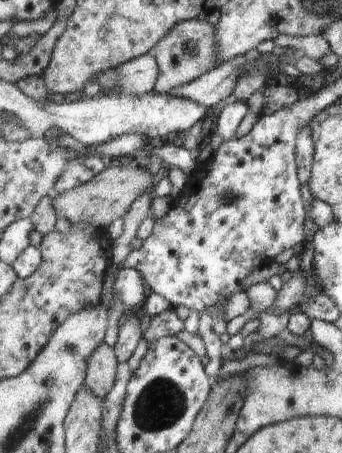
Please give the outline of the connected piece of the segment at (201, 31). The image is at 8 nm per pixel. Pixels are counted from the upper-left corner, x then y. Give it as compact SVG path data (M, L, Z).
M192 19L177 24L174 30L160 41L154 53L160 65L160 78L155 90L160 94L170 94L176 88L182 88L201 76L218 68L220 58L220 44L218 44L218 28L206 21Z

